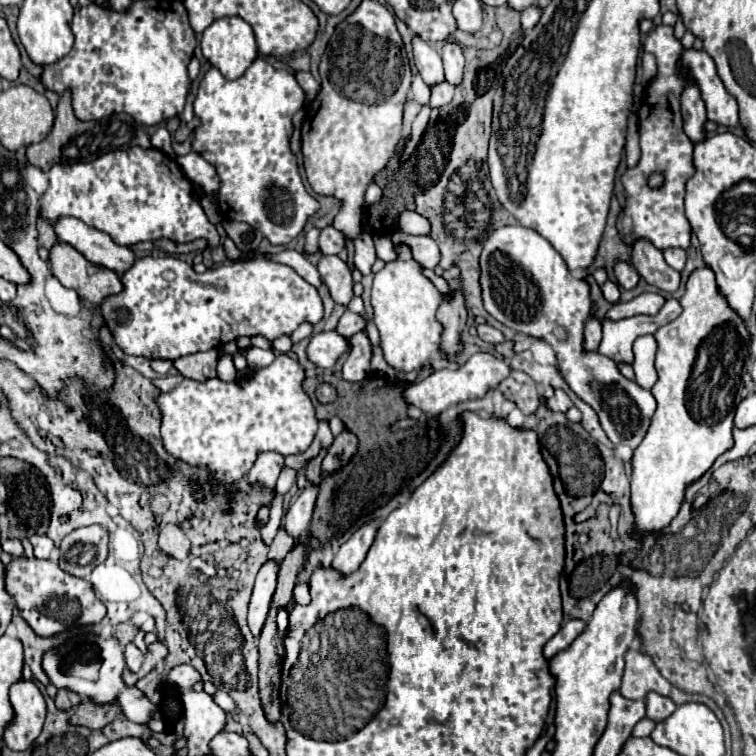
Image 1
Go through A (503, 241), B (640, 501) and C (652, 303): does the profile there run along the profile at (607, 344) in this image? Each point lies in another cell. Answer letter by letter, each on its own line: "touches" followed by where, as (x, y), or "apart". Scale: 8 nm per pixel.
A: touches (606, 356)
B: touches (672, 319)
C: touches (637, 315)

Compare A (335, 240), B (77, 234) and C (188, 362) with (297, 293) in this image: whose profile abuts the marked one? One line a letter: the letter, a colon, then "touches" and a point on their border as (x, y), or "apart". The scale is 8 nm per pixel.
A: apart
B: touches (129, 266)
C: touches (196, 352)

